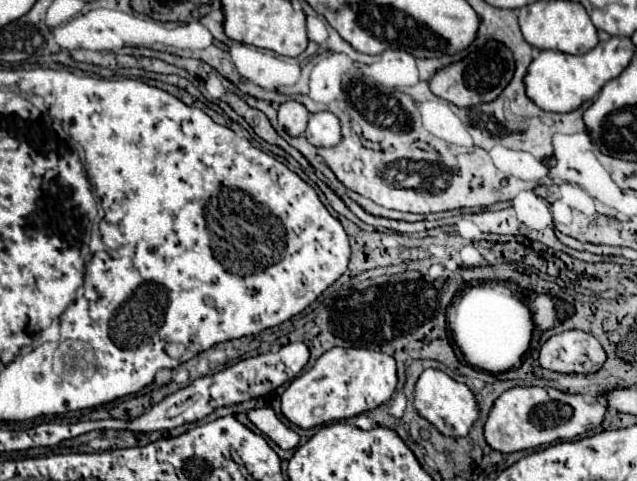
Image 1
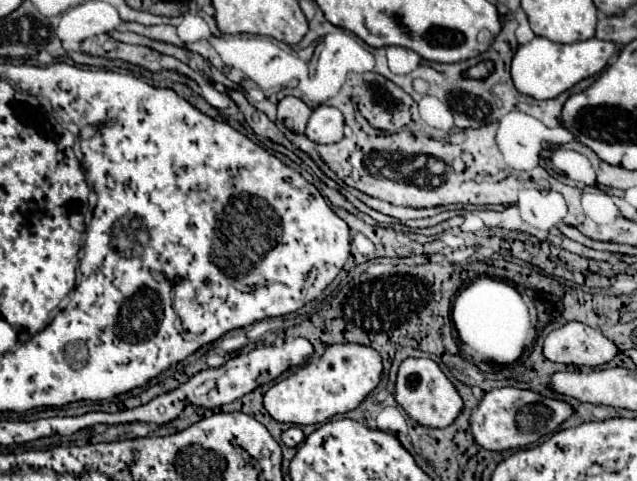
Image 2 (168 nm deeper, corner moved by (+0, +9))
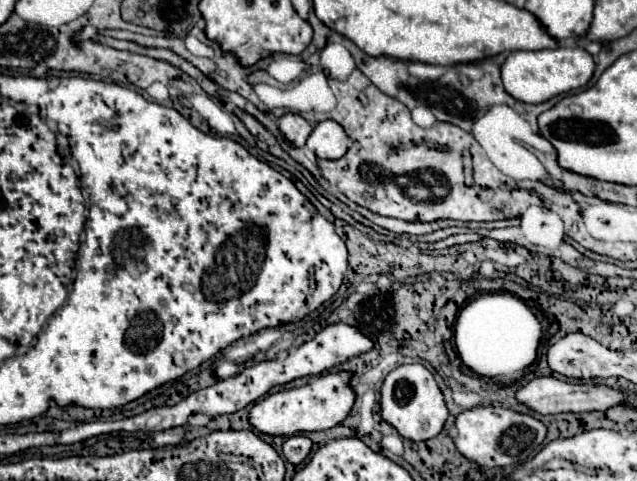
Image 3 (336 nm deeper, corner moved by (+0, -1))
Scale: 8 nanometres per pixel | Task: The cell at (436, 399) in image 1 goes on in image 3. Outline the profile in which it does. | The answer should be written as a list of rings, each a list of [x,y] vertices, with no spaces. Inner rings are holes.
[[[403,364],[393,372],[389,372],[381,386],[379,406],[381,406],[381,418],[387,424],[391,424],[403,438],[413,442],[435,438],[449,416],[443,394],[433,374],[423,364]]]

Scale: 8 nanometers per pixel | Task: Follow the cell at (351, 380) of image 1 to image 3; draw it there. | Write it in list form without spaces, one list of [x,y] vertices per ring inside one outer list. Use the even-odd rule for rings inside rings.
[[[325,372],[323,376],[319,374],[311,378],[311,382],[301,388],[273,392],[253,404],[253,408],[247,414],[247,420],[257,432],[271,436],[293,436],[299,432],[333,428],[345,420],[355,402],[353,390],[349,388],[349,378],[351,378],[349,372],[339,372],[339,374]]]

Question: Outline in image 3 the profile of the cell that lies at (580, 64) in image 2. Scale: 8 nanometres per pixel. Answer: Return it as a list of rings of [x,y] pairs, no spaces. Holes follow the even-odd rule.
[[[561,46],[555,50],[539,50],[539,52],[511,52],[501,64],[501,80],[505,90],[521,102],[539,104],[557,94],[569,92],[573,88],[585,86],[595,70],[593,58],[583,48]]]

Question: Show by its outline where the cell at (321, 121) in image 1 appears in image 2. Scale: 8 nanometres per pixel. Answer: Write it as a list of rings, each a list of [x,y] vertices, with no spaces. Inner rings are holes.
[[[317,106],[307,122],[307,138],[317,144],[333,144],[343,138],[343,114],[333,106]]]

